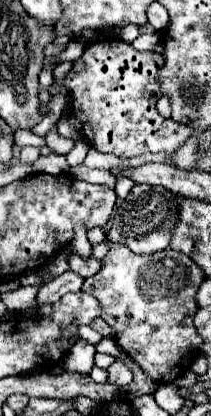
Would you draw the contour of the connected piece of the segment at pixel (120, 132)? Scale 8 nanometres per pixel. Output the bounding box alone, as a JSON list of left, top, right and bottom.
[64,38,194,156]

